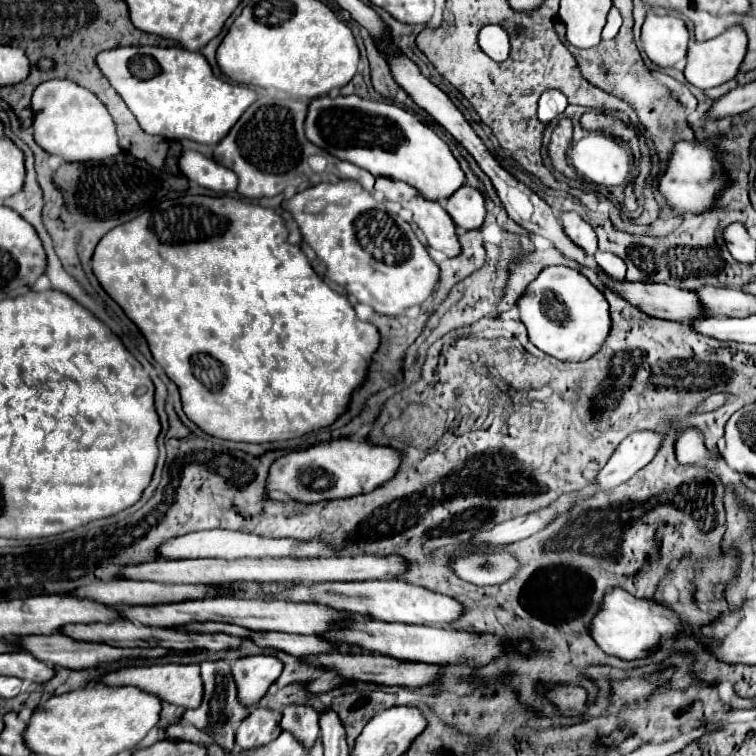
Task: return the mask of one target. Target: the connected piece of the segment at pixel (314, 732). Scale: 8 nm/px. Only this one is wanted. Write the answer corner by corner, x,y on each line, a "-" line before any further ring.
291,704
283,708
281,728
289,732
305,750
311,750
319,738
319,716
309,706

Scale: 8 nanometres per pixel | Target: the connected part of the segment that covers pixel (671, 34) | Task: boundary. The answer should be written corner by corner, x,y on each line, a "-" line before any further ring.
647,14
641,28
641,40
649,60
665,68
675,66
685,58
689,32
685,28
685,22
677,16

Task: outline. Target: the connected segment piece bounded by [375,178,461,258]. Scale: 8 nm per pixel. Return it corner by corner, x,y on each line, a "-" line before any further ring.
377,178
375,188
381,190
387,200
397,200
403,208
413,212
413,220
425,234
431,248
445,252
449,258
461,254
461,244
455,234
455,222
439,202
429,202
415,188
403,182
393,182
389,178

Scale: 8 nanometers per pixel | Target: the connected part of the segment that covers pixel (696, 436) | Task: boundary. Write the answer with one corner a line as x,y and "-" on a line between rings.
687,428
681,434
675,452
677,452
677,458
681,464
703,464
703,462
707,462
707,466
711,466
713,470
717,468
717,458
713,454
707,454
703,440
701,440
701,434
697,430

